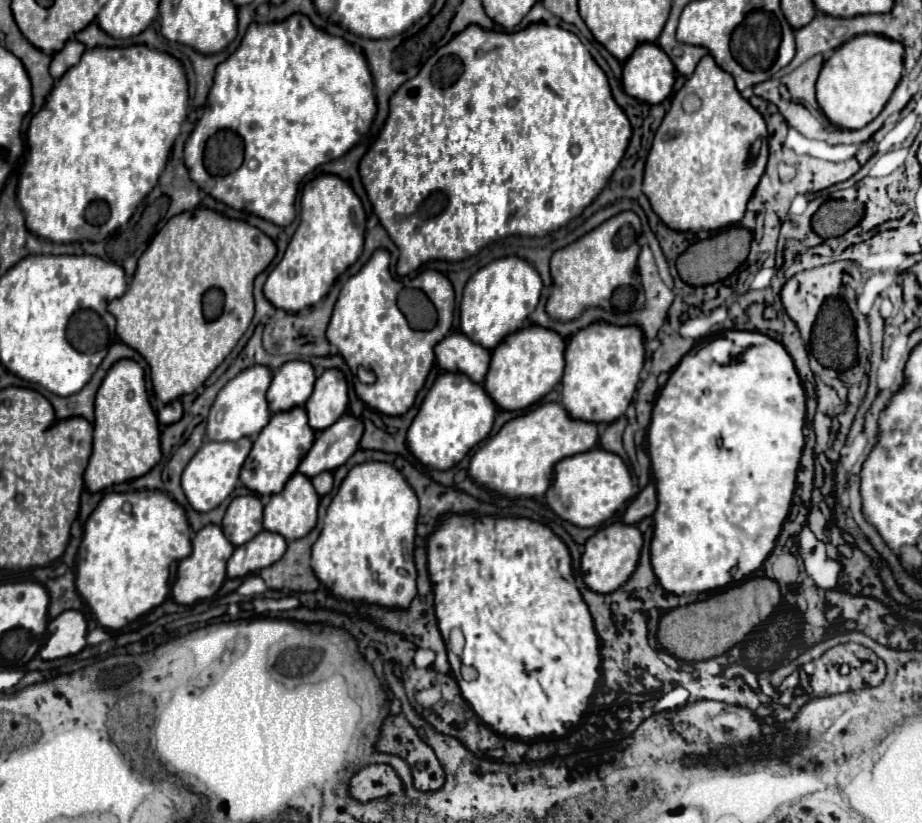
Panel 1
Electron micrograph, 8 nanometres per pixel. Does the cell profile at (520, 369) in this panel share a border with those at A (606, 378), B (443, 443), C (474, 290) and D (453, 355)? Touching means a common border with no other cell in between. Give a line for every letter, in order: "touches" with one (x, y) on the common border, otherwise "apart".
A: touches (564, 362)
B: touches (489, 396)
C: touches (509, 334)
D: touches (488, 367)

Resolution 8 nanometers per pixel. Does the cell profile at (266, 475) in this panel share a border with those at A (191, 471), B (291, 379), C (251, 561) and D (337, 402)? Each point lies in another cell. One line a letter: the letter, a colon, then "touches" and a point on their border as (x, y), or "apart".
A: touches (251, 449)
B: touches (286, 410)
C: apart
D: touches (307, 420)

